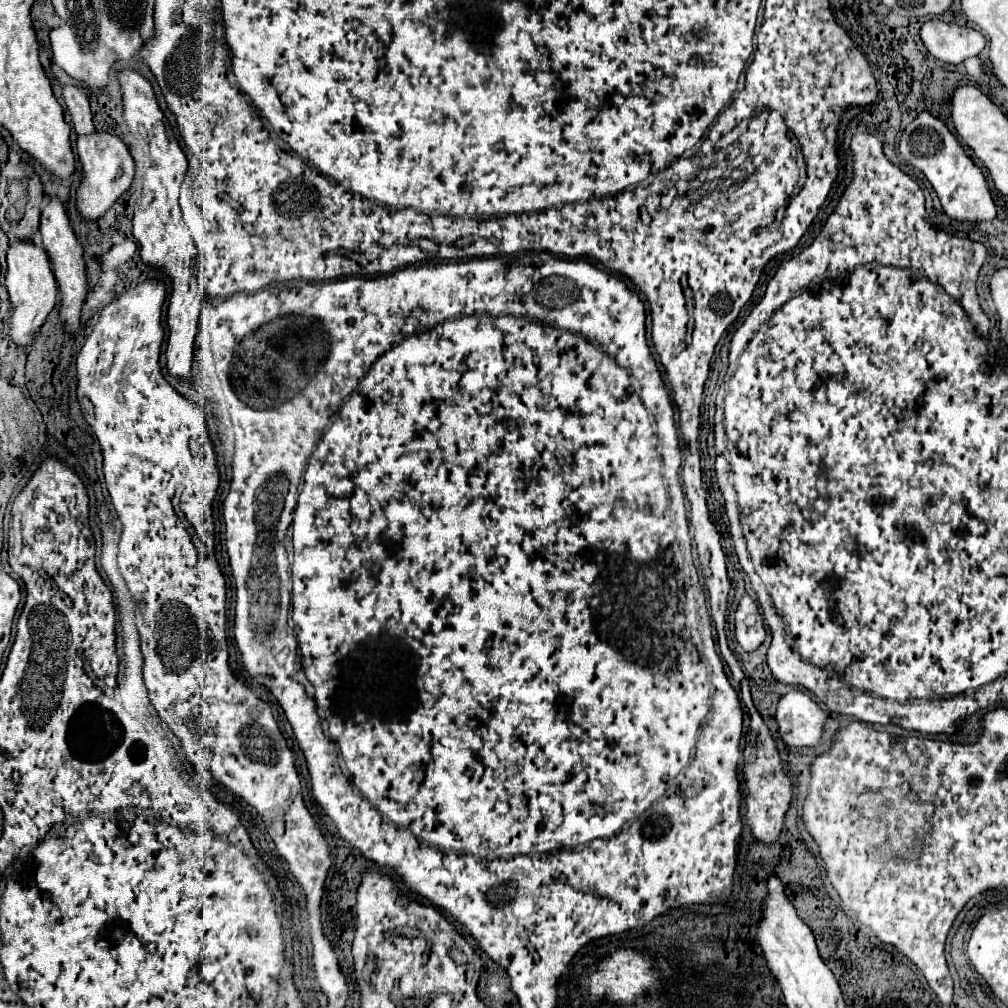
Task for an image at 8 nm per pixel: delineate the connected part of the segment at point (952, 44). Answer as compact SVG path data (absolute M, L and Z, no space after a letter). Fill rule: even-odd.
M939 19L923 23L921 41L933 57L953 65L963 63L967 57L975 57L985 47L985 37L977 29Z

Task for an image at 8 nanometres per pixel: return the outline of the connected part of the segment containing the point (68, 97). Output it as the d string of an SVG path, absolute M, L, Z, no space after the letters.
M65 85L63 87L63 101L71 113L73 127L75 131L81 133L93 133L93 119L91 119L91 109L89 109L89 97L87 91L79 85Z

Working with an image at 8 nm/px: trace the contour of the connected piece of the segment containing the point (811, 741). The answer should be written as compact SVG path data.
M789 691L779 699L777 713L775 713L779 735L789 747L817 747L821 743L821 733L825 725L825 713L823 709L803 691Z

